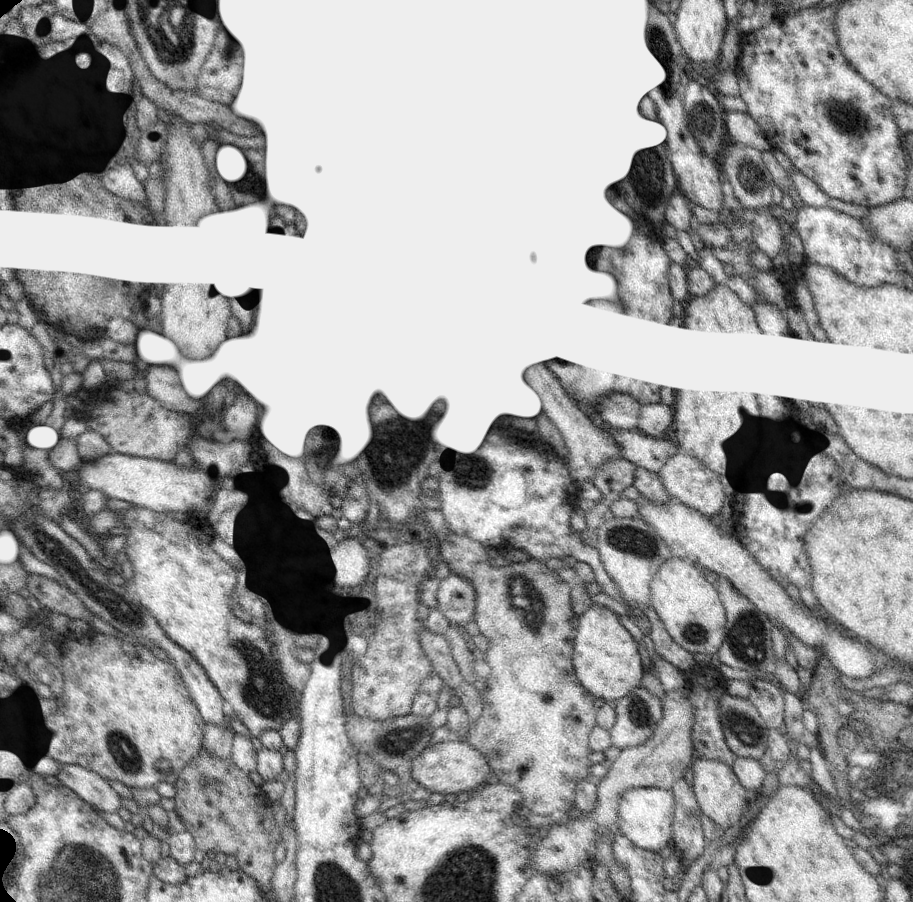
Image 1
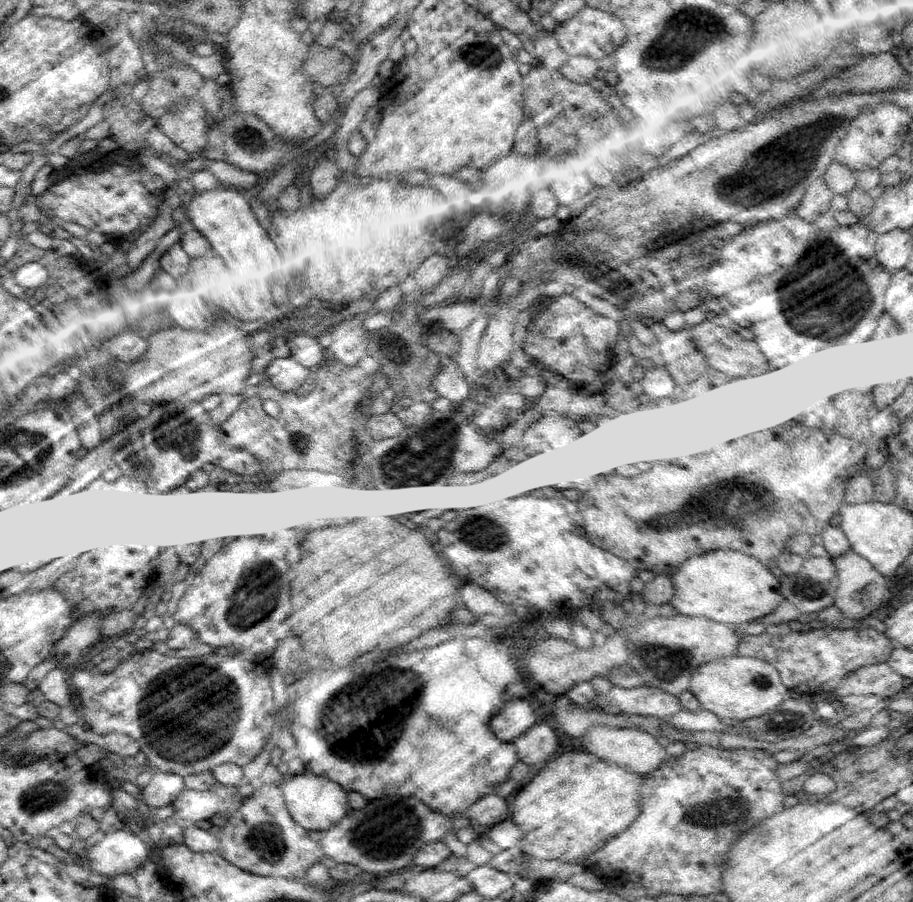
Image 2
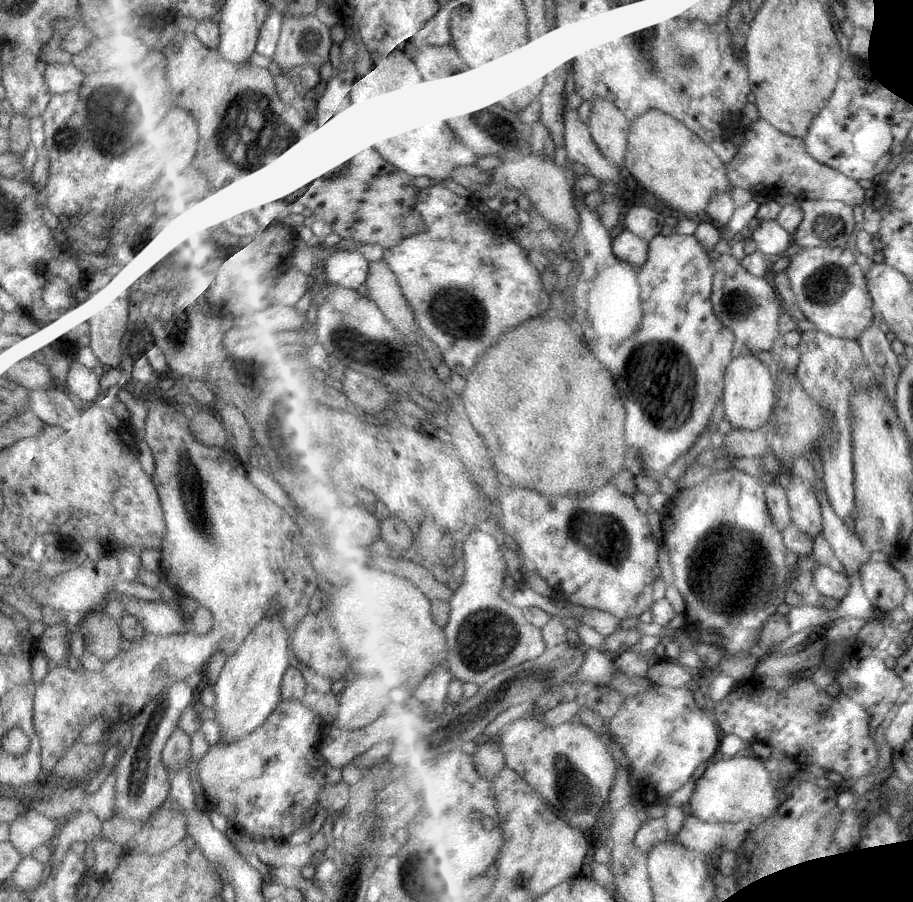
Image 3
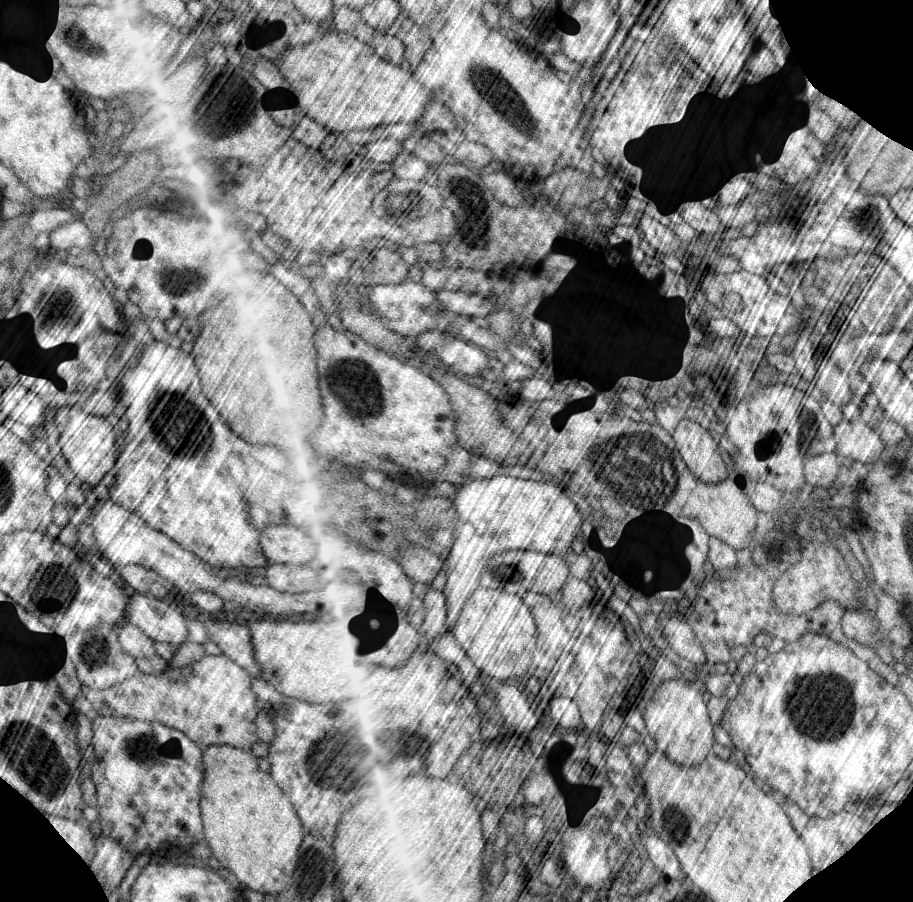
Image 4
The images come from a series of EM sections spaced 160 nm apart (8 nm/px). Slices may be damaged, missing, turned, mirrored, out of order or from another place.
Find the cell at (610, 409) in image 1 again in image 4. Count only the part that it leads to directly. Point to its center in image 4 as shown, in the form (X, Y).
(285, 544)

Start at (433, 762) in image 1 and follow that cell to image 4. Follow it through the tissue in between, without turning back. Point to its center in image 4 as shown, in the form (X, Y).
(700, 453)

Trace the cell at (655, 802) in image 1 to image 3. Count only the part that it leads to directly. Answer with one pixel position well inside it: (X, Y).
(242, 15)

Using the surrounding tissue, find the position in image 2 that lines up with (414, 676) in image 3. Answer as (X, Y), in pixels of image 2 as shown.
(164, 348)

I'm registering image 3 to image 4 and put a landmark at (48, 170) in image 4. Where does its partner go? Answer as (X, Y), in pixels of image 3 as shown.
(664, 685)

